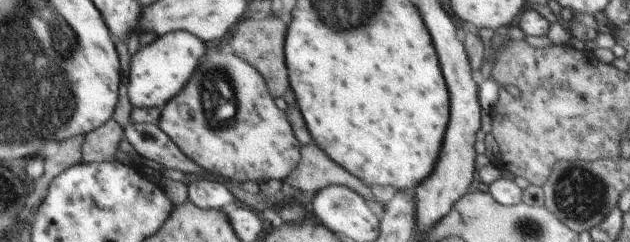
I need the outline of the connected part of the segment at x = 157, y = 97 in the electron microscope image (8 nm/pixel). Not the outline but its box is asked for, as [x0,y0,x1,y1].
[125,31,208,108]

